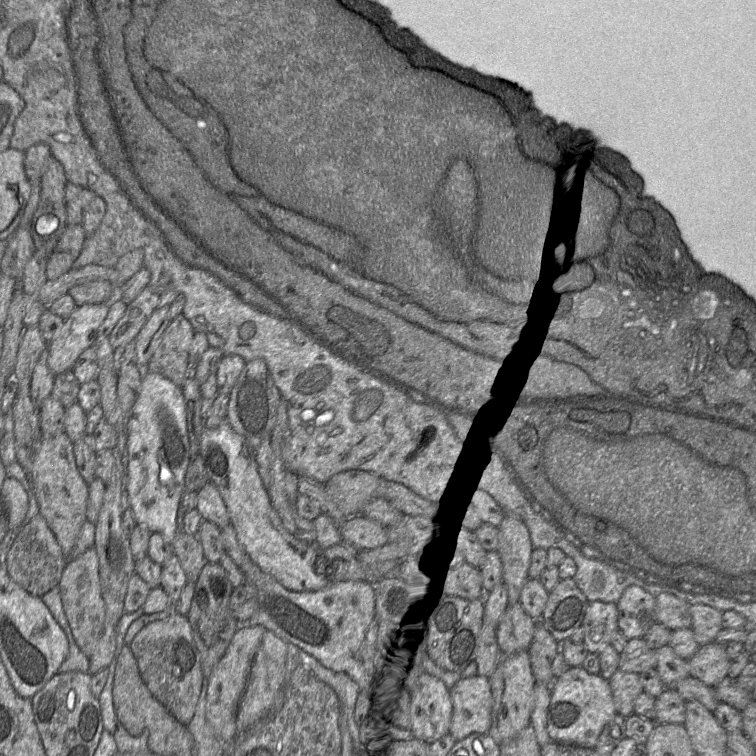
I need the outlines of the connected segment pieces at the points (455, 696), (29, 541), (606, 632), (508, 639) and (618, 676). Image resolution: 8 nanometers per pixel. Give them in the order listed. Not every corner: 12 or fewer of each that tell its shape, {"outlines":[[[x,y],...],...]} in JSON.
{"outlines":[[[490,677],[450,690],[449,734],[493,734]],[[40,513],[6,558],[9,576],[40,598],[66,564]],[[590,602],[581,627],[598,654],[619,631],[616,603]],[[510,604],[496,627],[503,655],[527,651],[536,623]],[[617,670],[608,681],[617,715],[627,718],[643,693],[639,674]]]}

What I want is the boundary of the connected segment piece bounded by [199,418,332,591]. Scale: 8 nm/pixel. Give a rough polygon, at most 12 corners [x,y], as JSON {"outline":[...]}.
{"outline":[[227,418],[199,455],[239,543],[292,591],[332,583],[283,525],[255,451]]}

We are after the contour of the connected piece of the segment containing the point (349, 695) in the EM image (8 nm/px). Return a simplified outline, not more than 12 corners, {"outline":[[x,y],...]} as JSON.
{"outline":[[307,652],[300,664],[337,694],[351,733],[357,734],[359,686]]}

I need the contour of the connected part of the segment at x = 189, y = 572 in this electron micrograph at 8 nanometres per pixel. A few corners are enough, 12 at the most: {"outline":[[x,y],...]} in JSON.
{"outline":[[178,531],[172,542],[187,582],[206,563],[198,537]]}

